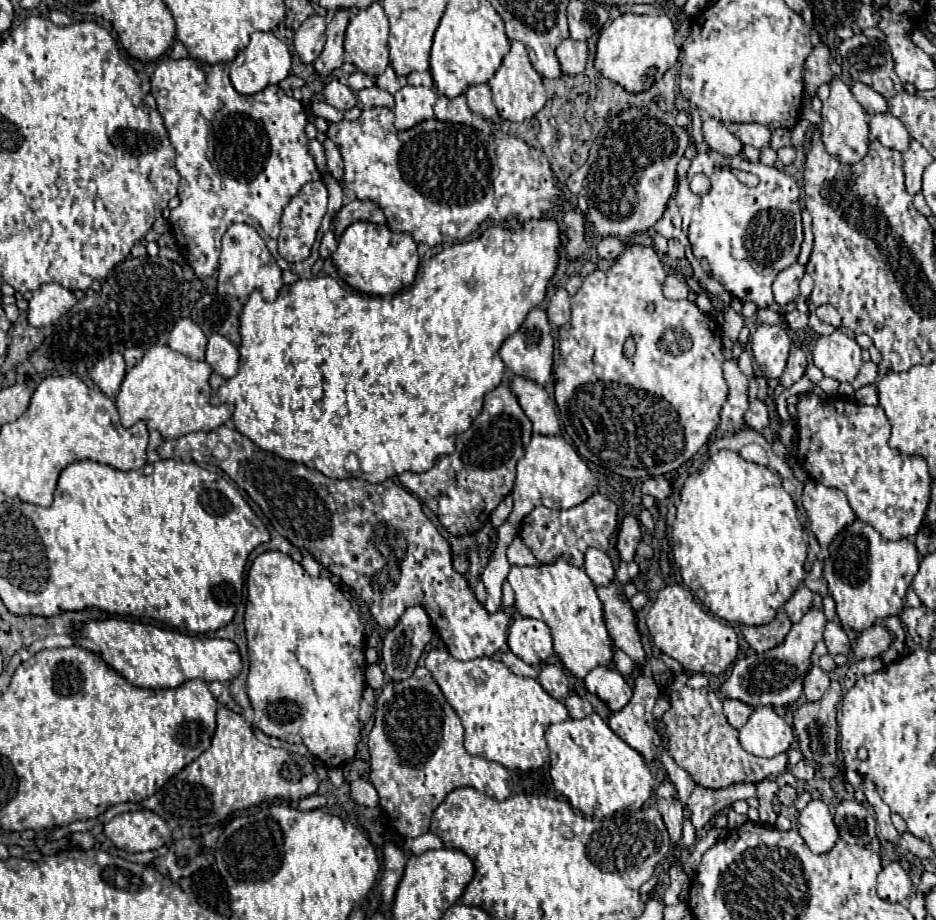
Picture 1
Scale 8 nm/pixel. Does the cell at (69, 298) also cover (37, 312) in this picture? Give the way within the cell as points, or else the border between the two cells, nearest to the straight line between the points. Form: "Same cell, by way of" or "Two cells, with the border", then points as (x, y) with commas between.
Same cell, by way of (54, 307)

